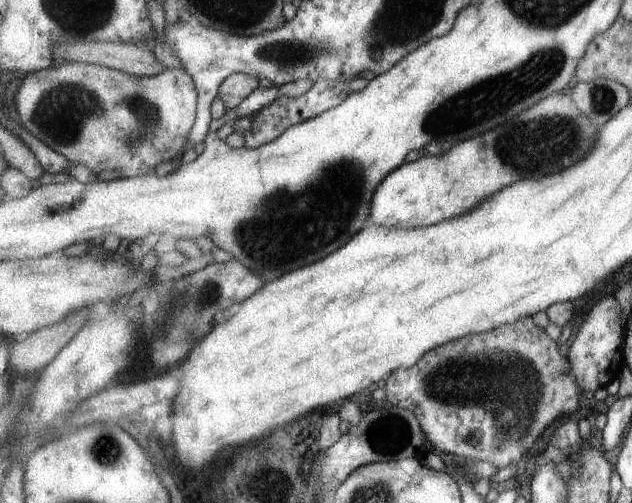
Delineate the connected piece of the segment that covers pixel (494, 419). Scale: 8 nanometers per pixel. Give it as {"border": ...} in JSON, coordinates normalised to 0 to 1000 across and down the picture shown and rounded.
{"border":[[[842,630],[823,634],[820,642],[801,644],[774,658],[772,662],[758,662],[756,666],[741,666],[734,674],[706,682],[699,690],[693,690],[690,698],[684,696],[676,702],[661,726],[652,734],[628,734],[620,742],[609,763],[614,775],[614,795],[631,811],[646,811],[658,821],[658,829],[665,833],[665,841],[671,851],[671,861],[677,865],[679,879],[691,893],[701,899],[722,903],[747,917],[775,917],[778,924],[785,924],[788,932],[804,928],[809,920],[816,920],[826,913],[826,907],[842,891],[848,873],[861,861],[861,853],[877,841],[883,829],[900,825],[915,817],[918,809],[918,775],[919,769],[913,759],[913,751],[907,742],[907,730],[900,706],[896,710],[886,702],[886,684],[867,662],[864,654],[848,646],[848,638]]]}

